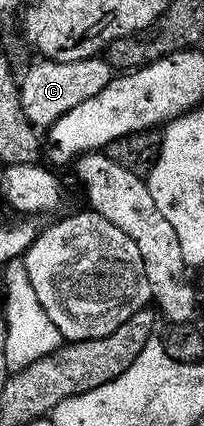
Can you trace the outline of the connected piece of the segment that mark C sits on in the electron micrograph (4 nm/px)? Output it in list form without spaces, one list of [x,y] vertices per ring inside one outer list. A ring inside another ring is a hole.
[[[98,57],[71,61],[70,63],[56,63],[50,59],[41,59],[20,80],[20,91],[23,110],[33,126],[38,129],[48,129],[56,125],[71,109],[83,105],[83,101],[91,101],[107,89],[115,78],[115,70],[108,61]]]

